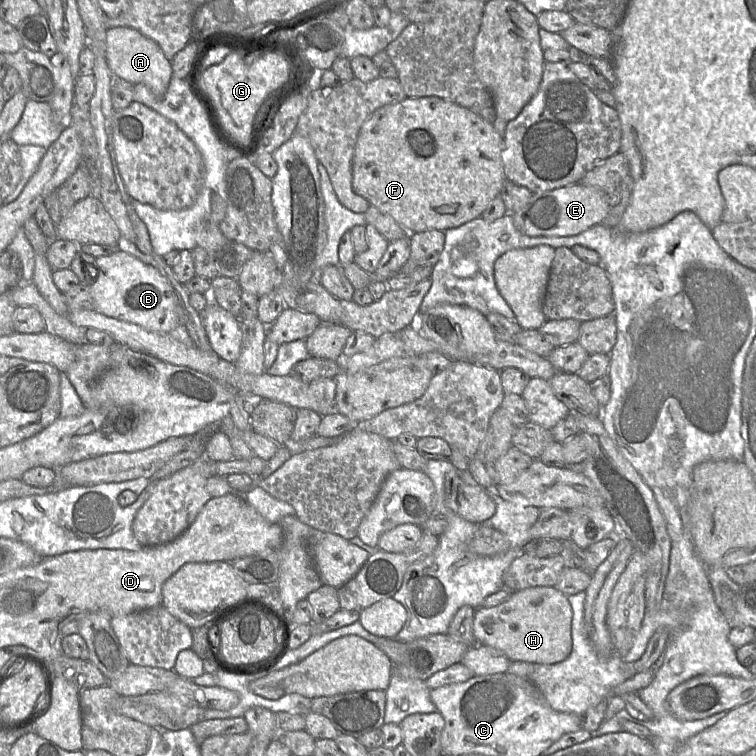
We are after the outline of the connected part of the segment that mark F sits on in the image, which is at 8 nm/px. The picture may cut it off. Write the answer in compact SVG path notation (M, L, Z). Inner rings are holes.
M435 96L406 97L400 102L389 104L376 110L360 128L352 160L352 188L357 195L365 198L371 206L393 217L408 233L433 229L446 231L479 218L493 199L500 194L502 187L507 181L502 162L503 150L504 138L497 133L493 124L486 122L469 109Z

